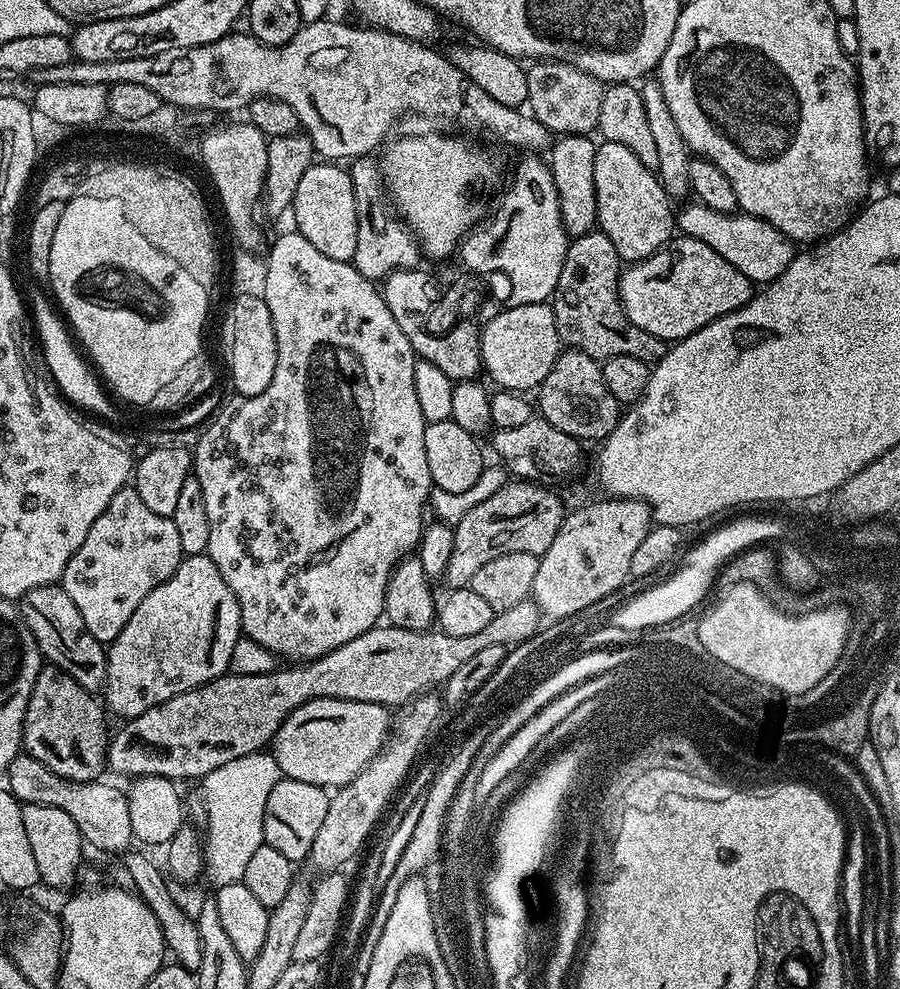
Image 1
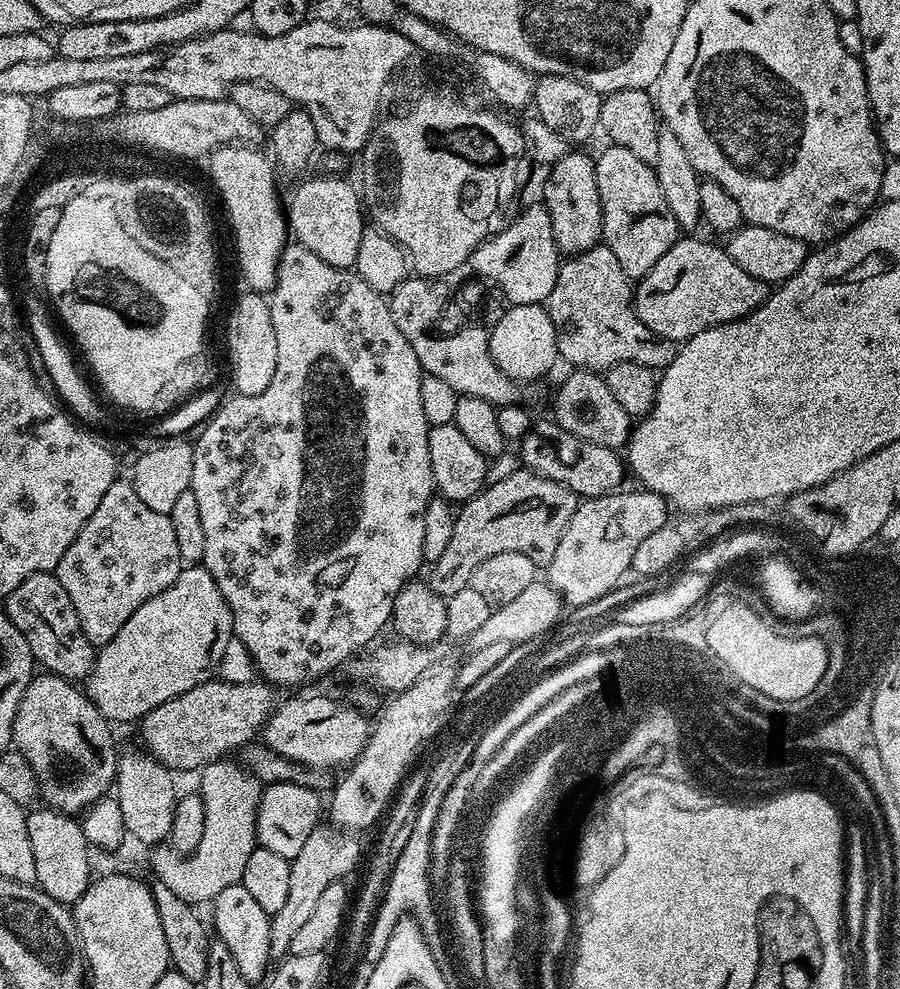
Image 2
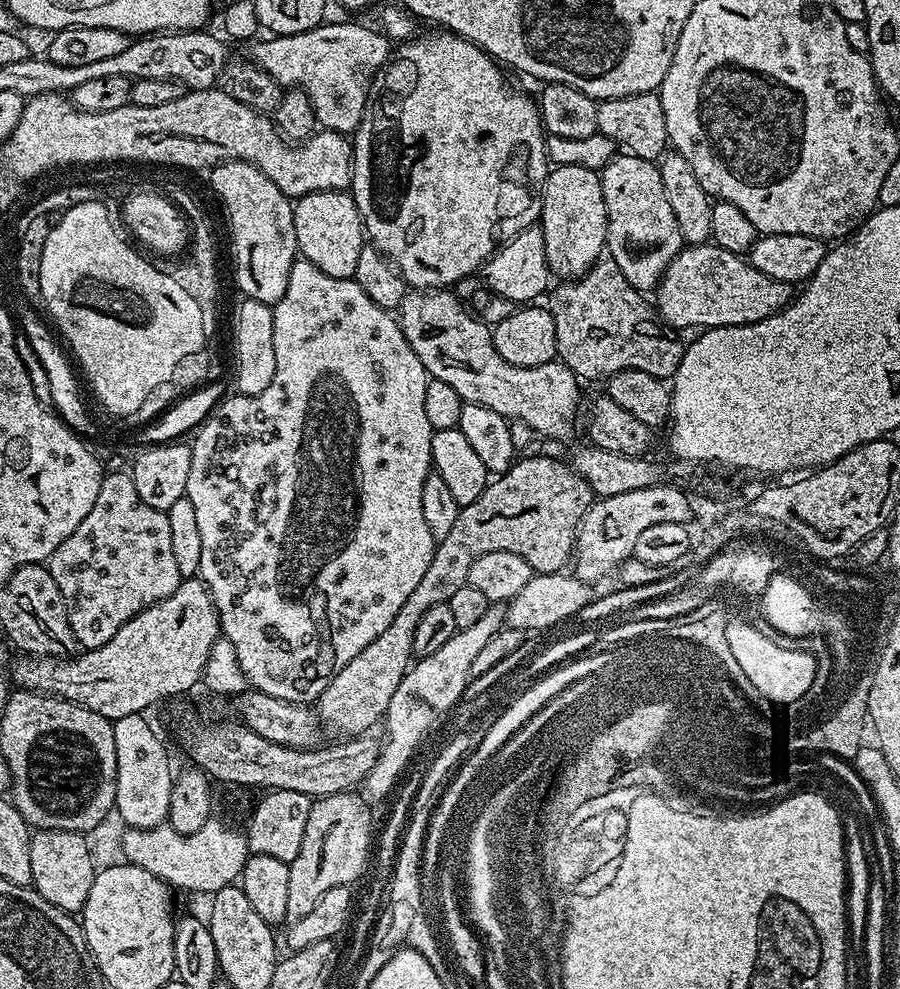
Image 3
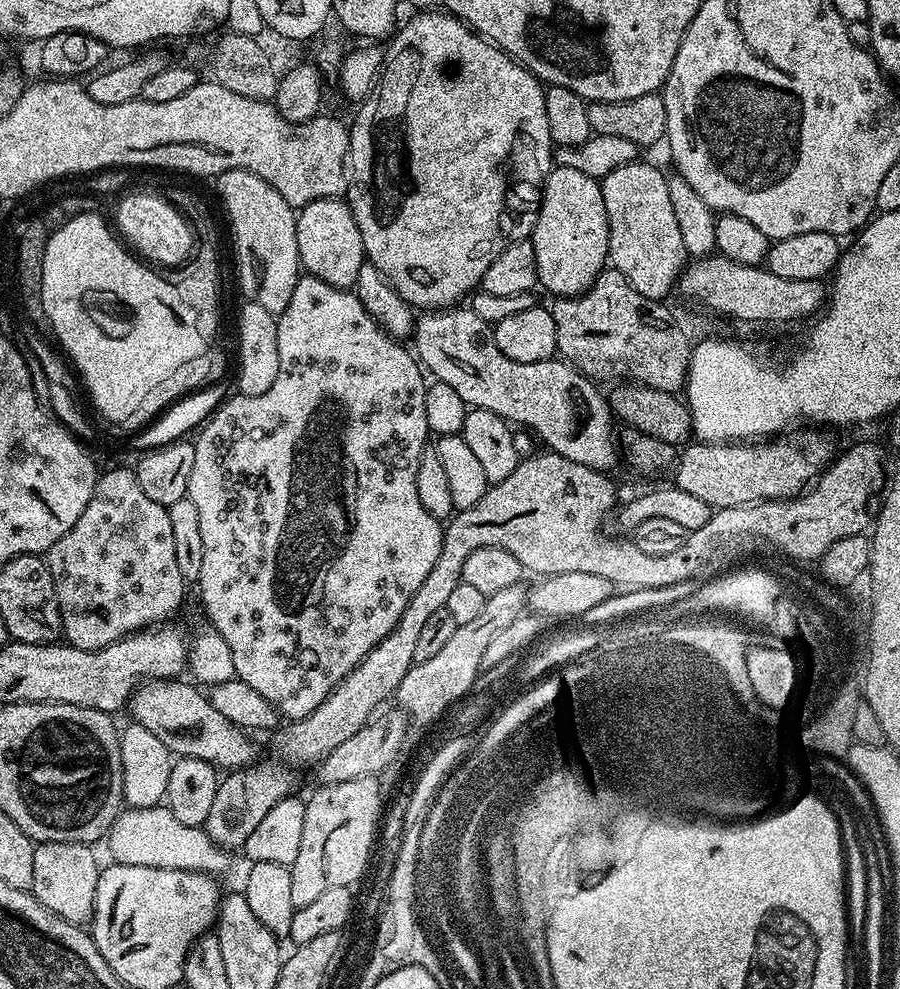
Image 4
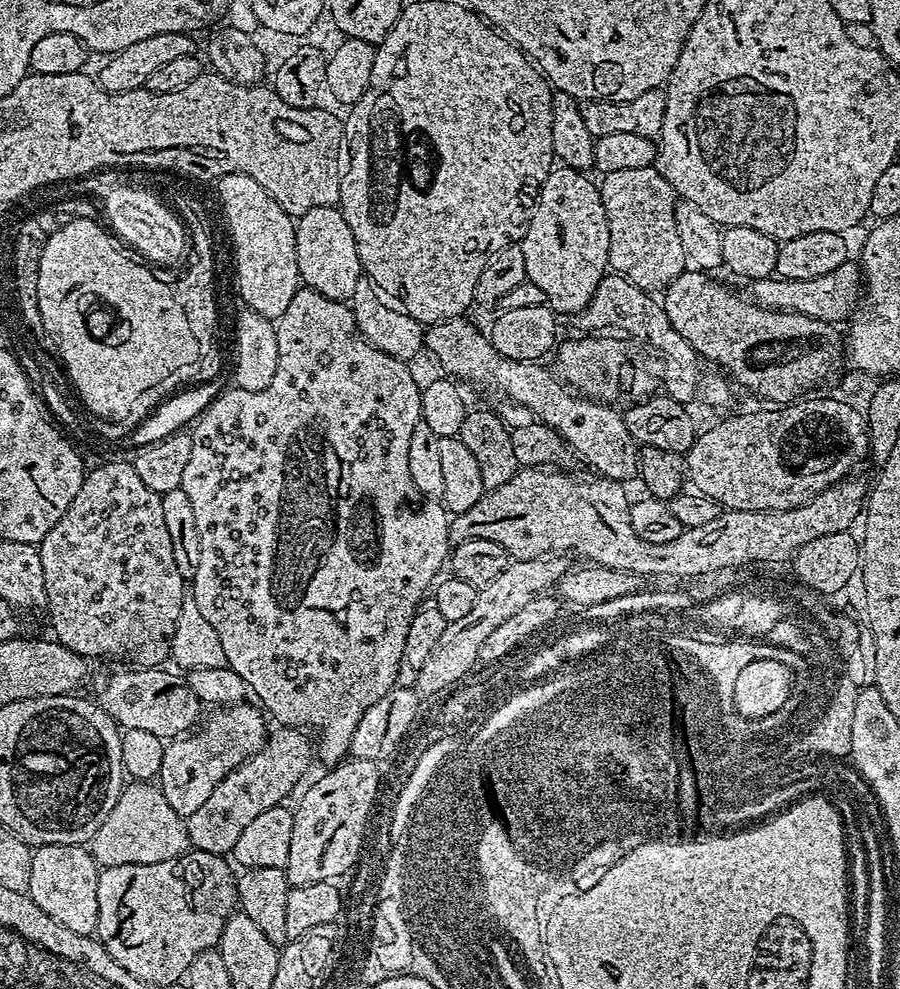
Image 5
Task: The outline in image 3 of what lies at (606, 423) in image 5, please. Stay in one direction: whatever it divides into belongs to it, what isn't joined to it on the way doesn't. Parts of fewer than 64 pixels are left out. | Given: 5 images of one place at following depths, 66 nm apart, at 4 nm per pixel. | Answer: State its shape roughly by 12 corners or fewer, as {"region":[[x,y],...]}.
{"region":[[408,290],[402,334],[465,404],[552,440],[576,432],[581,381],[503,360],[452,290]]}

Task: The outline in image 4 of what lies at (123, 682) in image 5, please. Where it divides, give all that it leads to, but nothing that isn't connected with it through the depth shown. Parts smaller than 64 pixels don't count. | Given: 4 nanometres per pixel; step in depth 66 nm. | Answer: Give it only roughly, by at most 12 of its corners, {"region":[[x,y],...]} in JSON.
{"region":[[184,678],[132,693],[131,719],[177,757],[257,759],[251,735]]}

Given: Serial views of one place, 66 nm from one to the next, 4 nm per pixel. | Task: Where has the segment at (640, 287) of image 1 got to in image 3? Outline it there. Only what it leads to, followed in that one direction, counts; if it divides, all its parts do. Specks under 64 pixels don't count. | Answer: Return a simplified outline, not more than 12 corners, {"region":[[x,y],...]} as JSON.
{"region":[[707,242],[654,289],[667,327],[770,318],[794,288]]}

